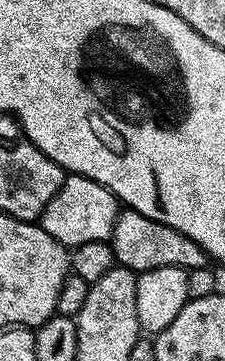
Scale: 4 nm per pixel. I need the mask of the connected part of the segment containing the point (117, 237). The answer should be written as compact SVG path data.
M129 209L119 210L114 231L109 237L109 245L114 250L117 266L141 273L148 269L161 267L204 267L207 266L208 256L192 237L184 237L176 229L164 225L160 221L152 221L152 217L144 217L144 213L136 213Z

